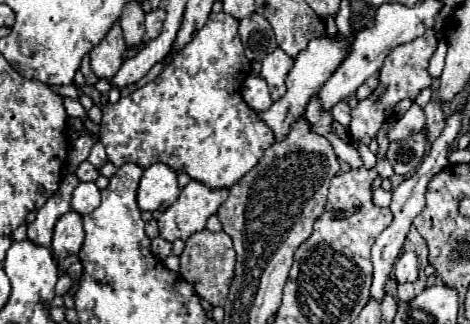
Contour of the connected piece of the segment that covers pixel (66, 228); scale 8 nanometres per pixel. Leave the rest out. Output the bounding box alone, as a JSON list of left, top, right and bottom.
[52,211,84,259]

